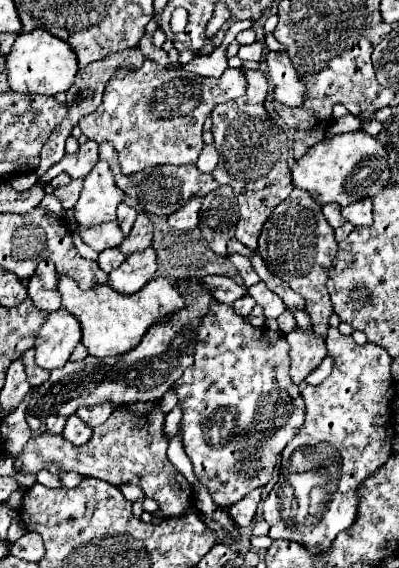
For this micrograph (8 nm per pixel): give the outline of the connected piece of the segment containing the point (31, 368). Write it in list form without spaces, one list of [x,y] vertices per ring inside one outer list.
[[[28,349],[28,351],[22,355],[22,363],[24,363],[26,375],[28,375],[30,387],[36,387],[36,385],[40,385],[42,381],[46,381],[46,379],[50,377],[50,371],[40,369],[40,367],[34,363],[34,349]]]

